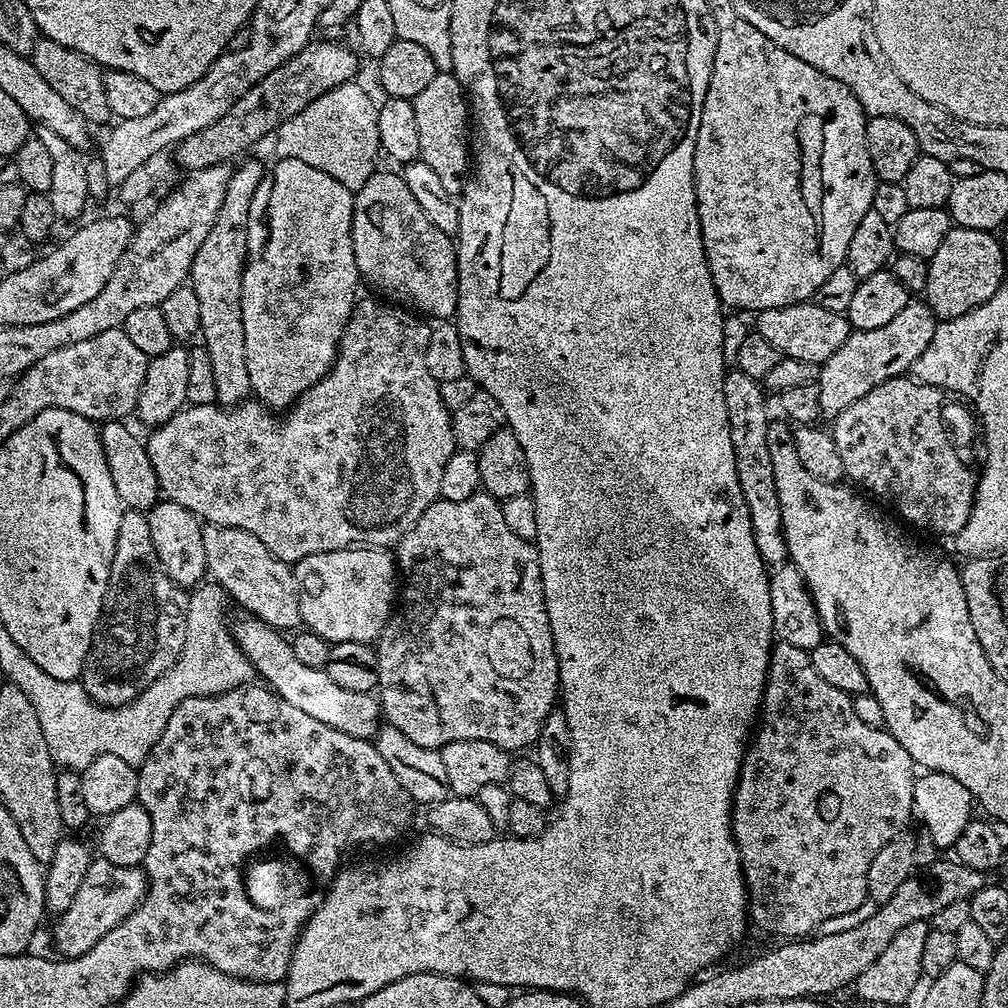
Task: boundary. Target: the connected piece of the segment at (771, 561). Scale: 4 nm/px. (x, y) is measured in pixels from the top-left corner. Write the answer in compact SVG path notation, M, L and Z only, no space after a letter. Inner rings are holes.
M733 367L725 371L722 382L722 394L726 394L726 418L730 418L730 442L734 445L734 470L738 470L738 486L742 486L742 498L746 498L746 506L750 510L750 522L754 542L760 551L765 565L775 566L785 563L788 548L784 545L784 532L781 531L782 520L780 503L774 486L774 464L770 462L770 446L768 445L768 404L764 401L765 389L761 381L750 378L750 374L742 374L742 370Z

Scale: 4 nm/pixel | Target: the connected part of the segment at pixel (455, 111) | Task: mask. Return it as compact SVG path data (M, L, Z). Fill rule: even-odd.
M437 71L434 78L430 78L430 83L426 85L426 90L422 90L422 94L412 97L412 105L414 106L415 121L418 122L418 146L420 147L419 159L426 162L426 166L430 166L430 170L434 170L434 174L438 174L438 179L442 181L442 186L446 186L446 190L450 193L456 194L463 189L466 177L470 172L470 148L468 152L468 124L470 128L470 101L464 91L463 86L458 82L458 78L453 76L451 71L442 72Z

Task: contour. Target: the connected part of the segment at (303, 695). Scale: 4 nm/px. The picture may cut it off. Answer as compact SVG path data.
M257 618L246 619L237 622L234 641L252 663L255 675L267 687L286 698L290 706L298 706L298 710L310 714L310 718L318 718L318 722L326 722L326 726L334 726L334 730L342 730L344 734L363 740L375 737L382 720L382 709L375 695L345 690L338 686L338 682L332 681L330 674L326 674L322 668L302 666L302 662L294 658L289 637L283 631Z

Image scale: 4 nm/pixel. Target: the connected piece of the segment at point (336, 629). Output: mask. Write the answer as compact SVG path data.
M357 546L310 554L296 561L294 579L300 593L303 627L331 645L375 641L386 626L398 592L393 553L380 546Z

